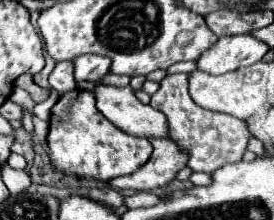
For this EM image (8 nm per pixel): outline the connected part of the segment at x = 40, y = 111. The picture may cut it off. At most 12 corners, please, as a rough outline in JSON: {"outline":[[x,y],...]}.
{"outline":[[50,87],[47,100],[37,103],[34,114],[48,120],[51,108],[58,100],[58,92]]}

